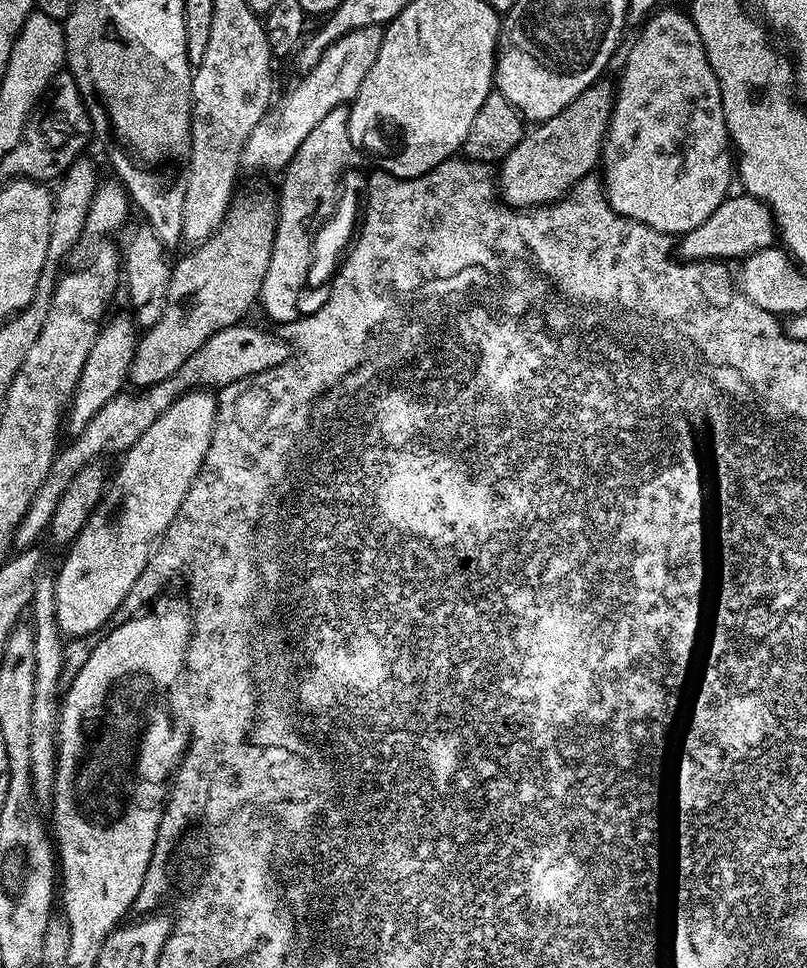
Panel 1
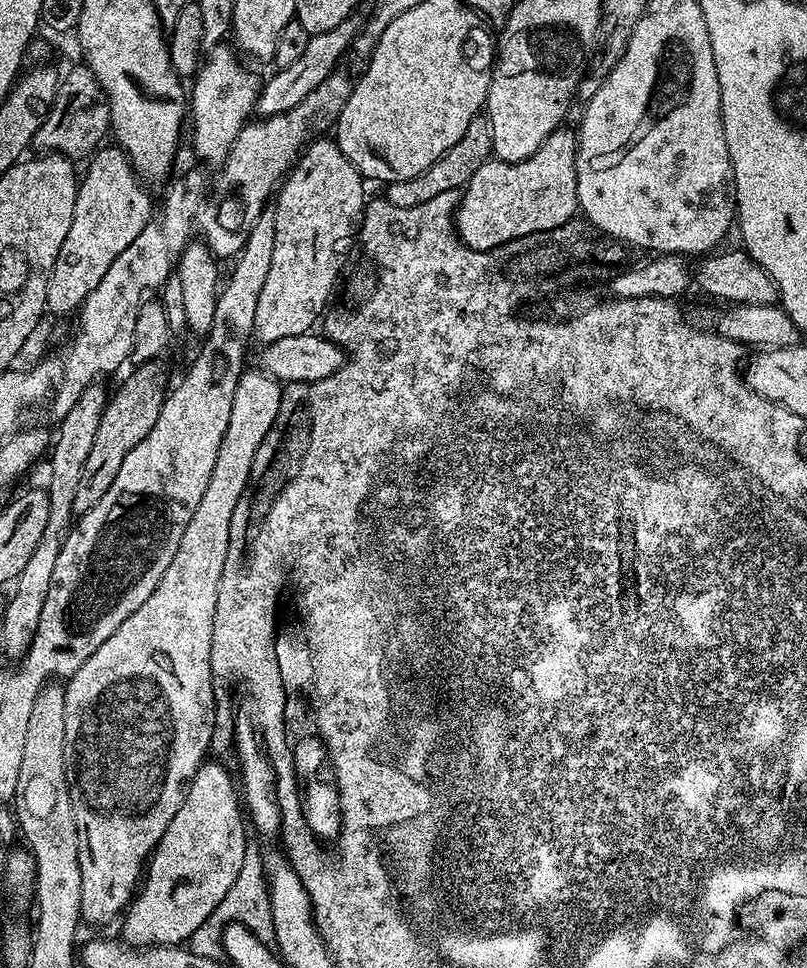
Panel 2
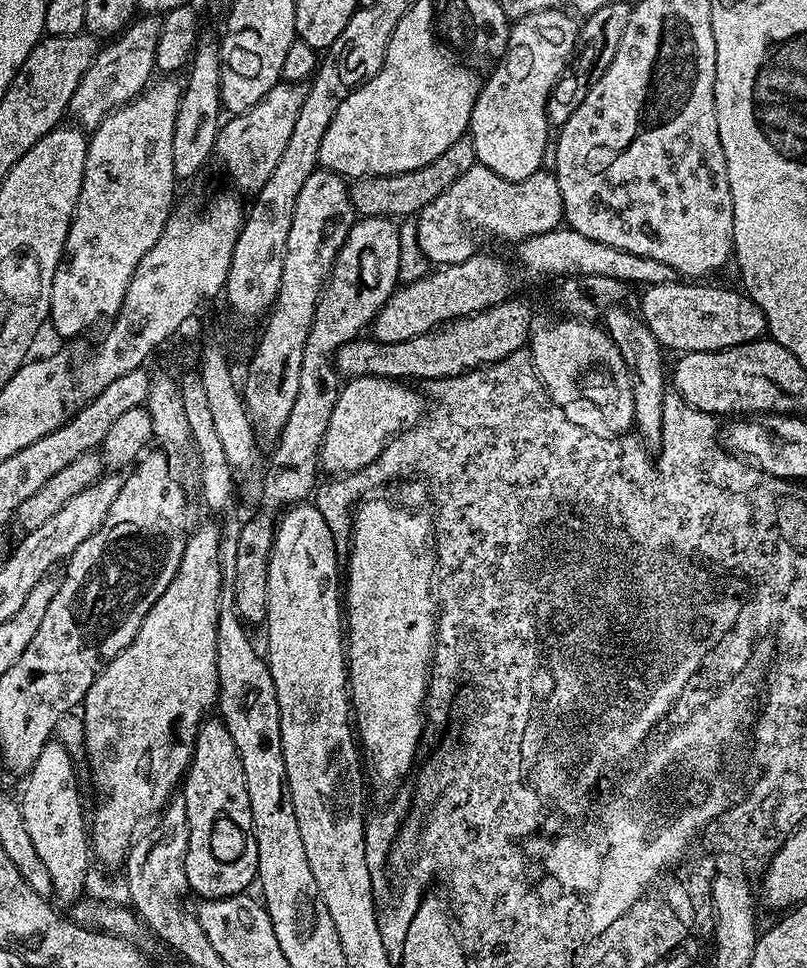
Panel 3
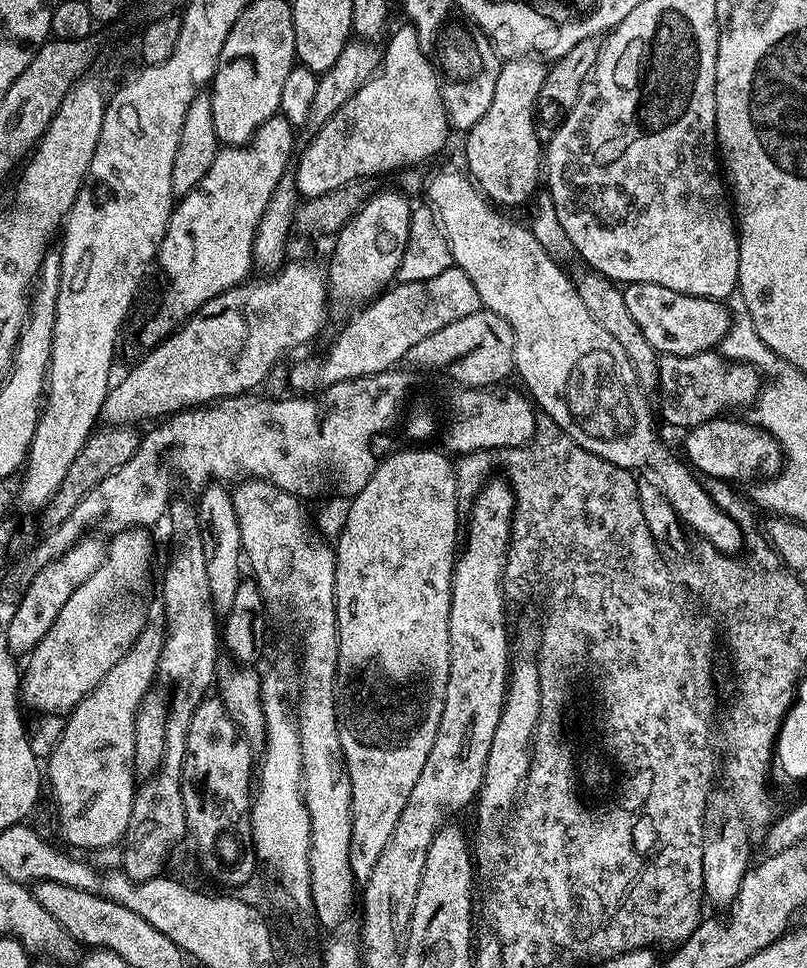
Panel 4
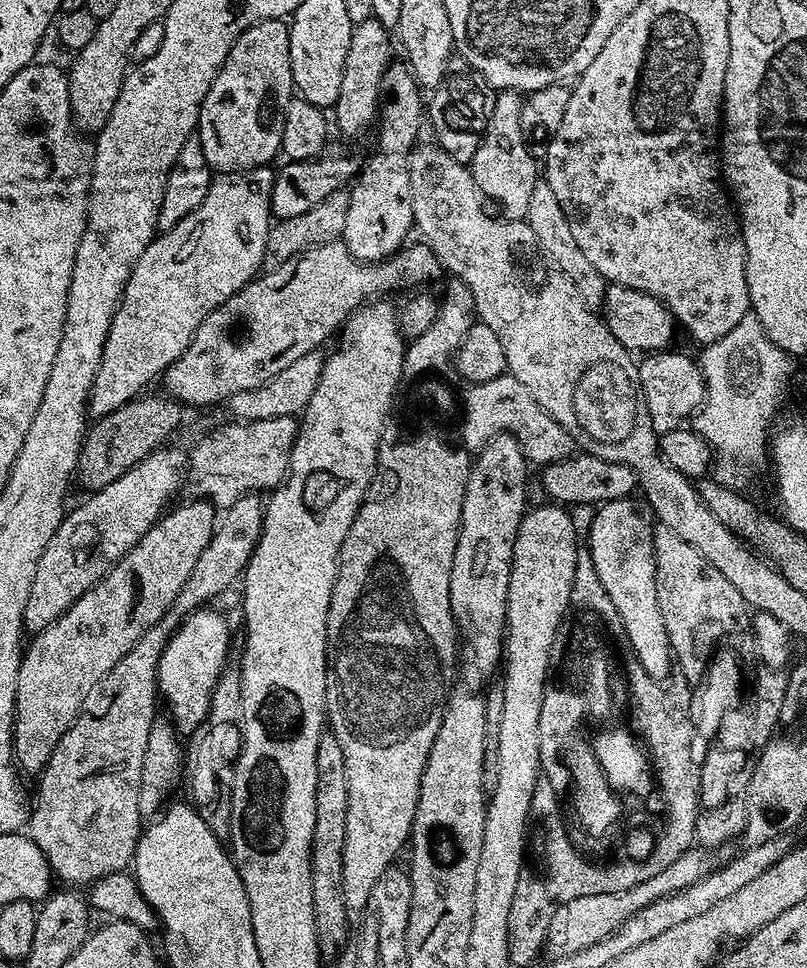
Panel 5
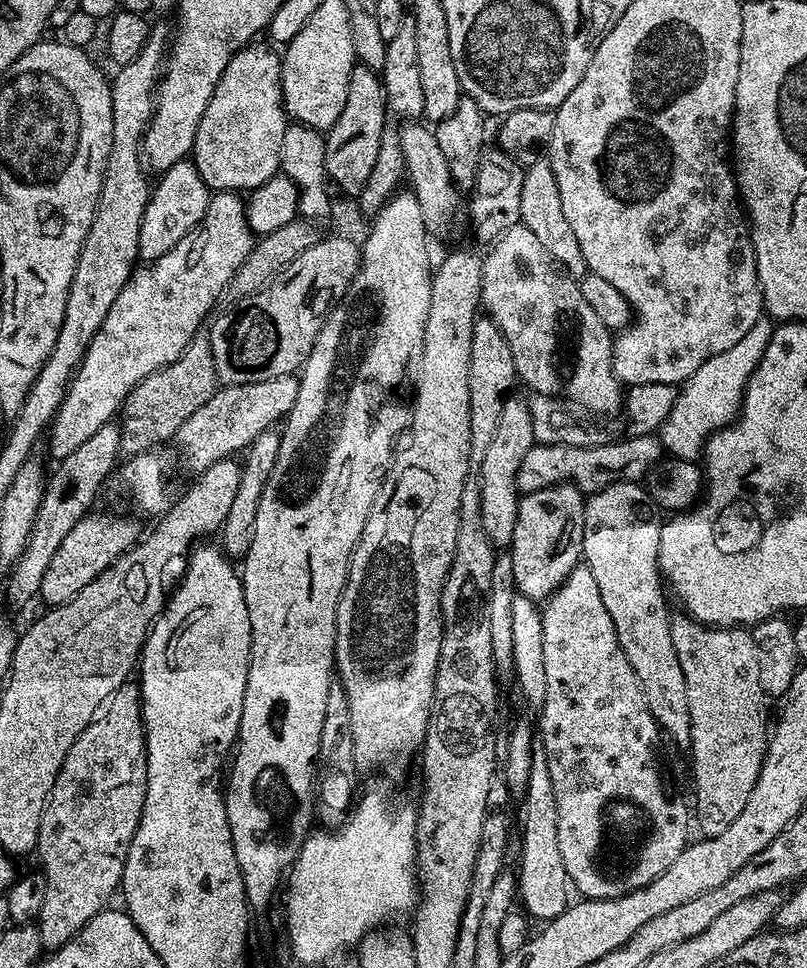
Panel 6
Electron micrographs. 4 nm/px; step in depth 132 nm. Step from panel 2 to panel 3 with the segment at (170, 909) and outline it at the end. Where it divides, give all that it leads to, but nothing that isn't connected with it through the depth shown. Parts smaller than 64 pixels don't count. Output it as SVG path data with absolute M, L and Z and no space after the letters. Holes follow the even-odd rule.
M215 718L205 719L204 723L196 731L196 741L194 742L194 750L192 751L192 761L188 763L187 773L182 781L182 794L186 798L186 818L190 826L190 836L188 838L188 849L186 850L186 858L184 865L186 866L186 874L188 875L188 886L193 893L197 892L197 897L206 900L221 900L227 896L239 896L247 893L248 888L253 887L254 881L257 879L256 871L258 870L258 842L254 838L254 830L252 829L252 815L250 814L250 794L246 790L246 778L242 774L242 762L238 750L234 746L234 738L230 738L230 730L226 730L223 719ZM212 840L220 840L220 856L216 853L216 848L212 845Z

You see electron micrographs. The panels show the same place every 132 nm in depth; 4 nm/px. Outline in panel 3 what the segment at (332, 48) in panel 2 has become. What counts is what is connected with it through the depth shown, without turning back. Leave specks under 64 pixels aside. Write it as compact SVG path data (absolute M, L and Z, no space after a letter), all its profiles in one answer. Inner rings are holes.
M304 82L275 84L270 94L262 98L262 102L250 106L250 110L235 113L221 123L214 156L217 161L220 159L224 163L224 168L232 179L233 189L241 188L236 190L255 194L260 191L266 178L274 174L274 166L278 166L287 144L290 143L294 121L298 119L298 113L302 110L302 102L307 93L308 84Z

